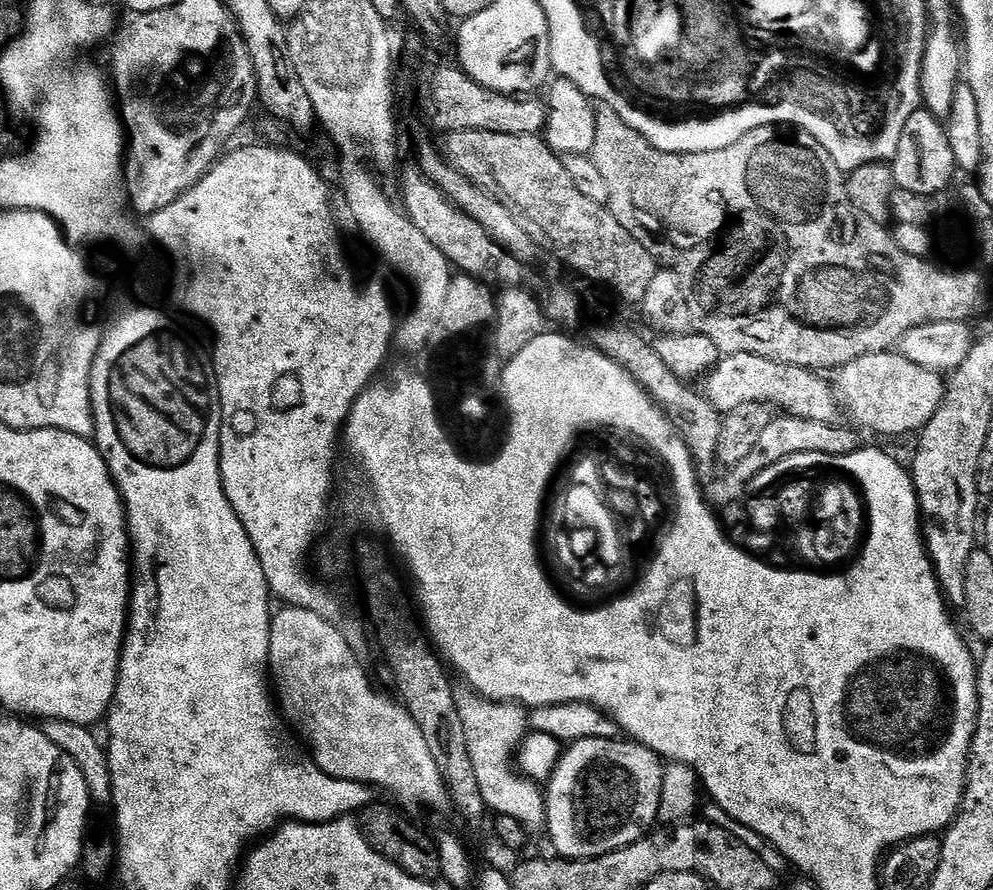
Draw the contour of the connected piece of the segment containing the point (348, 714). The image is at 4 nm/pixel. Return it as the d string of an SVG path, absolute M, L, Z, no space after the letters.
M281 607L273 615L270 626L268 667L279 707L287 723L301 737L304 735L308 739L310 755L322 771L334 778L373 785L379 791L381 788L382 791L397 796L401 805L417 804L420 808L449 807L448 788L438 770L438 762L434 762L426 747L422 730L418 730L418 722L410 718L403 704L391 695L383 696L372 685L371 678L364 673L365 665L350 650L350 646L346 646L346 638L342 638L342 634L338 634L338 630L334 630L334 626L326 622L326 618L310 610Z

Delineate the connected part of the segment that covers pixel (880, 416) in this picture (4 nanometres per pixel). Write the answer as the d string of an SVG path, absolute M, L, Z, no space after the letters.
M899 351L875 352L844 365L835 373L836 403L853 420L857 429L869 428L880 436L919 433L934 418L944 403L946 380L941 373L914 366Z

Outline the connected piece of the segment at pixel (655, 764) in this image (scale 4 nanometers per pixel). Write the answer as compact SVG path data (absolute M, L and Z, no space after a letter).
M592 737L569 743L561 751L560 764L546 782L544 792L546 833L556 847L555 855L566 860L593 860L641 840L646 830L653 827L651 824L657 823L665 771L661 757L631 738L600 740Z

